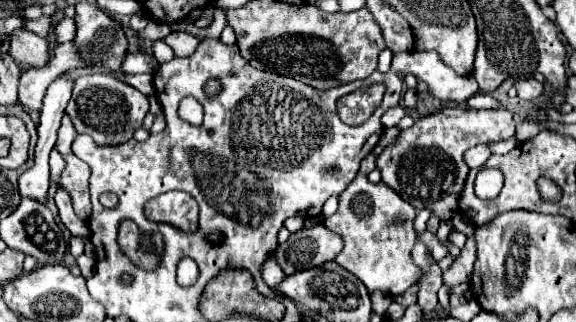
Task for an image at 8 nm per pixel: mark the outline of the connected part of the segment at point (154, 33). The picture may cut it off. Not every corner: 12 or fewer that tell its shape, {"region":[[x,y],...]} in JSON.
{"region":[[151,19],[138,33],[145,40],[164,39],[171,28]]}

